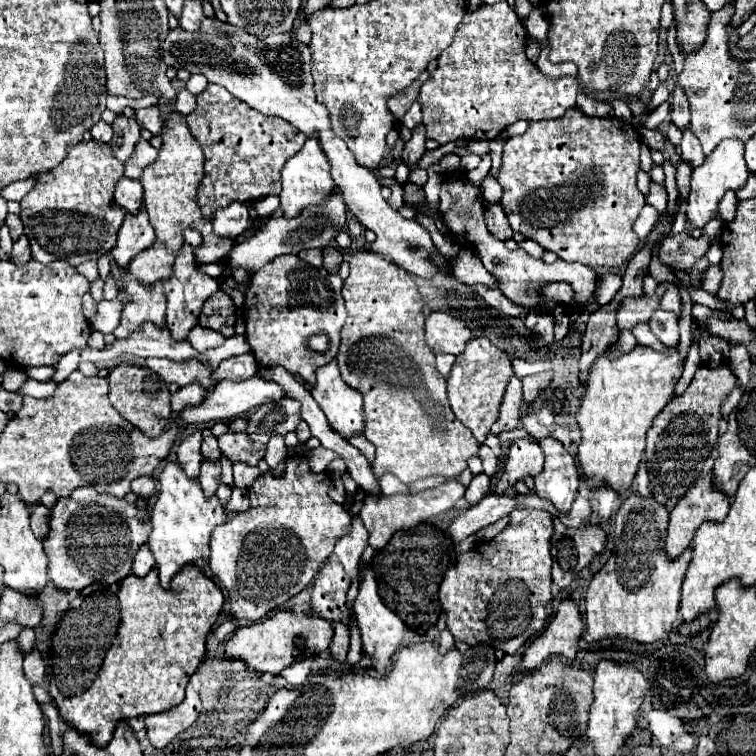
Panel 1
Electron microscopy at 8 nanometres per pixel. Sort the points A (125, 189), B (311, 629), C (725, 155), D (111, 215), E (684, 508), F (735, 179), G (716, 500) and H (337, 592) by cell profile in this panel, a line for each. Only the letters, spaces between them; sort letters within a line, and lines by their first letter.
A
B
C F
D
E G
H

